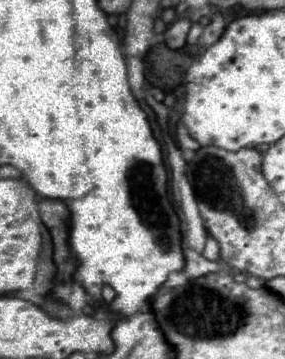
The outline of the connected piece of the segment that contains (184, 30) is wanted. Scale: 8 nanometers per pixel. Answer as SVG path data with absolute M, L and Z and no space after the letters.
M177 19L163 35L165 35L165 43L169 49L181 49L185 45L185 37L189 33L191 21L189 19Z

